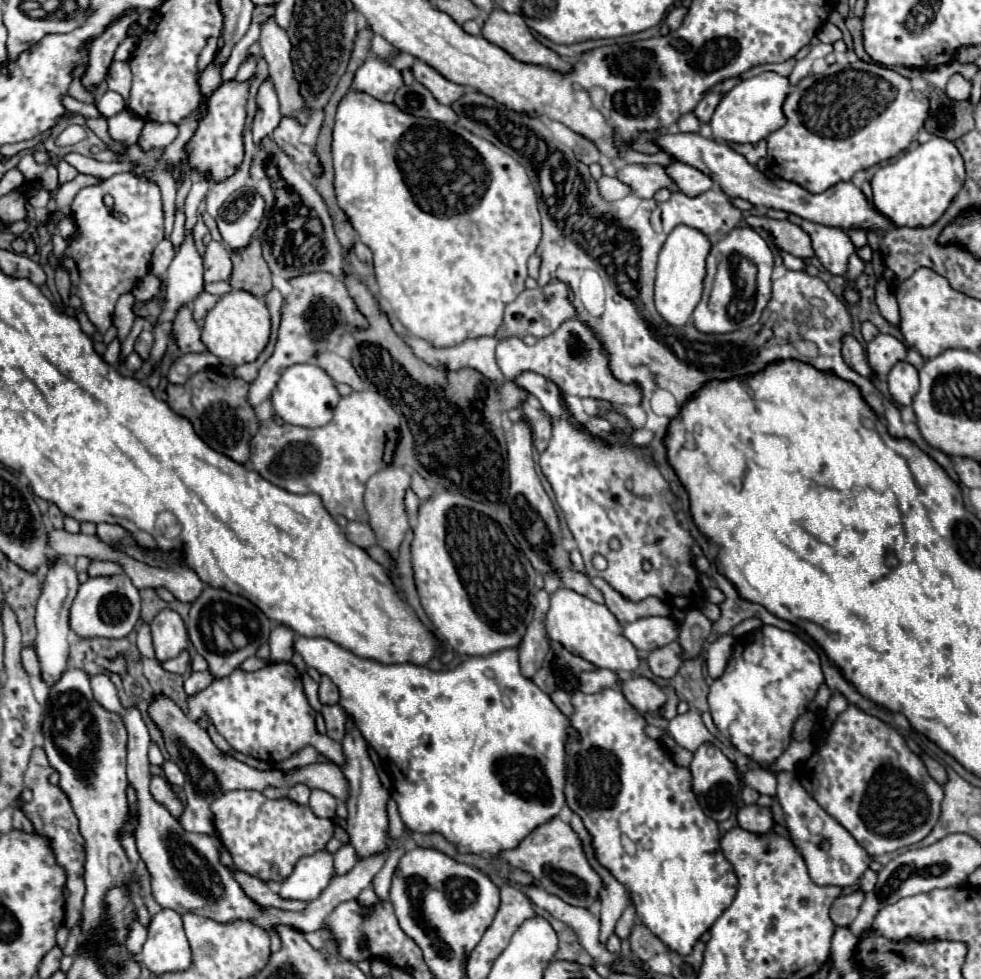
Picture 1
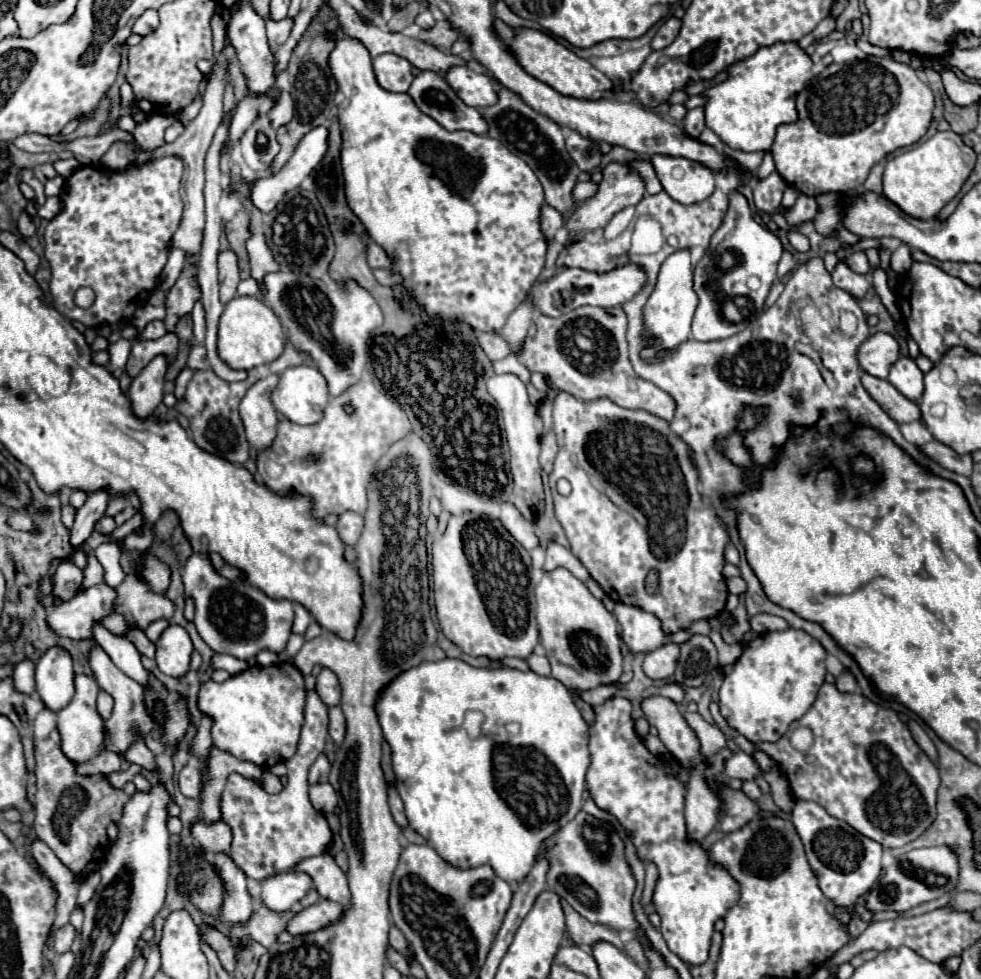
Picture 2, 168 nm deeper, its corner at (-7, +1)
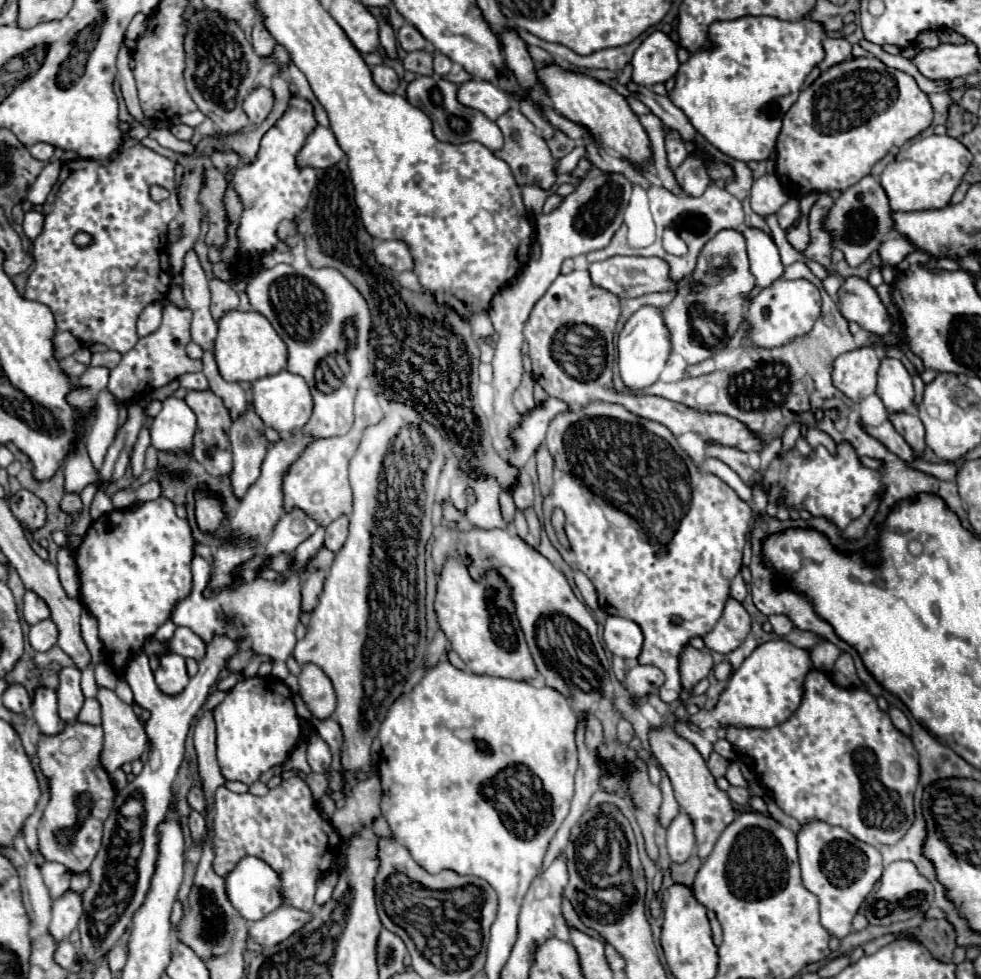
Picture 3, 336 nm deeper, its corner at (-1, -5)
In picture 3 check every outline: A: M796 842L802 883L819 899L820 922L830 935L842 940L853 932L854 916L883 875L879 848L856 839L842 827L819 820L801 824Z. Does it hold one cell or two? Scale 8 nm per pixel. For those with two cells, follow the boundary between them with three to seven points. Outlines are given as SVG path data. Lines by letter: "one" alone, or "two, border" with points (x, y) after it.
A: one

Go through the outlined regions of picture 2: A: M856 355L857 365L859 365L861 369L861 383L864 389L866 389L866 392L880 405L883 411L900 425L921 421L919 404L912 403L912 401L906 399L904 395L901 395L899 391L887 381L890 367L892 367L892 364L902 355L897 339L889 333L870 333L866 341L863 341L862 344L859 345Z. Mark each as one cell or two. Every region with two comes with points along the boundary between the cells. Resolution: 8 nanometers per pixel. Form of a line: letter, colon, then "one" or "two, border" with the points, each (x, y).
A: two, border (861, 372), (864, 371), (869, 375), (886, 380)

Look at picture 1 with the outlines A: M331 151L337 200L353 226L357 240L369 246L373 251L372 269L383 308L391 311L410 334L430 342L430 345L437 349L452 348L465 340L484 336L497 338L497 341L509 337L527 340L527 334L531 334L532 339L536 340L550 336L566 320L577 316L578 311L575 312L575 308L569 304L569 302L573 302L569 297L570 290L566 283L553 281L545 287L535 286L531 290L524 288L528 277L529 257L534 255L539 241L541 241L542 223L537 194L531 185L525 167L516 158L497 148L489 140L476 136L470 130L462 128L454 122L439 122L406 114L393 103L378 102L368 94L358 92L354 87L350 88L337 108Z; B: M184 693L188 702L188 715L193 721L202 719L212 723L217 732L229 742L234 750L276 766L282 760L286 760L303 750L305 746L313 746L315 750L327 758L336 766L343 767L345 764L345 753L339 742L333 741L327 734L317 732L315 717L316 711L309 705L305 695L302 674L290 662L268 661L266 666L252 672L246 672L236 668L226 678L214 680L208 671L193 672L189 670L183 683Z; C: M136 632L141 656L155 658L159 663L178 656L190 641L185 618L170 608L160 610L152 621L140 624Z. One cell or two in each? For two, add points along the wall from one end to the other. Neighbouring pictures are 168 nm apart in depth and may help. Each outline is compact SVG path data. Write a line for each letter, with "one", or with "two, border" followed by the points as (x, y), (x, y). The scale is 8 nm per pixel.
A: two, border (524, 288), (503, 309), (502, 318), (494, 336)
B: two, border (214, 681), (195, 695), (187, 697)
C: two, border (149, 622), (149, 632), (155, 657)

